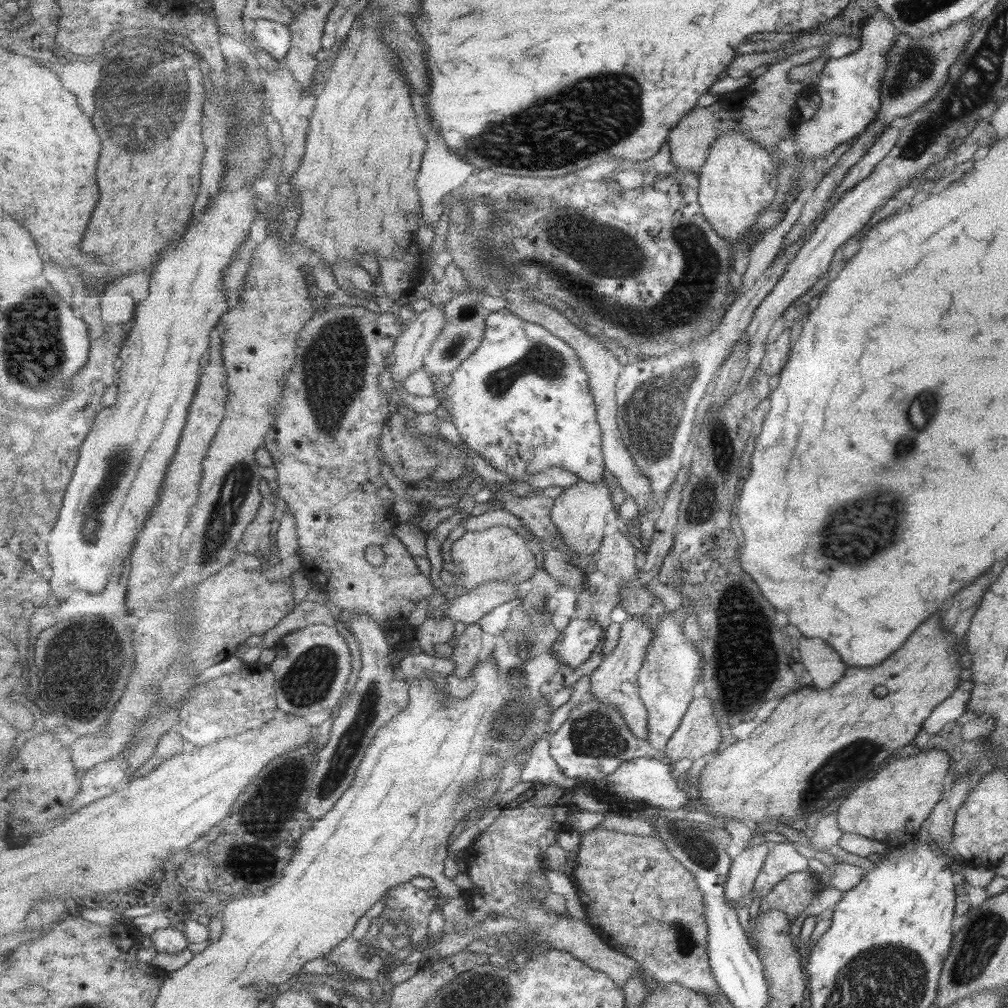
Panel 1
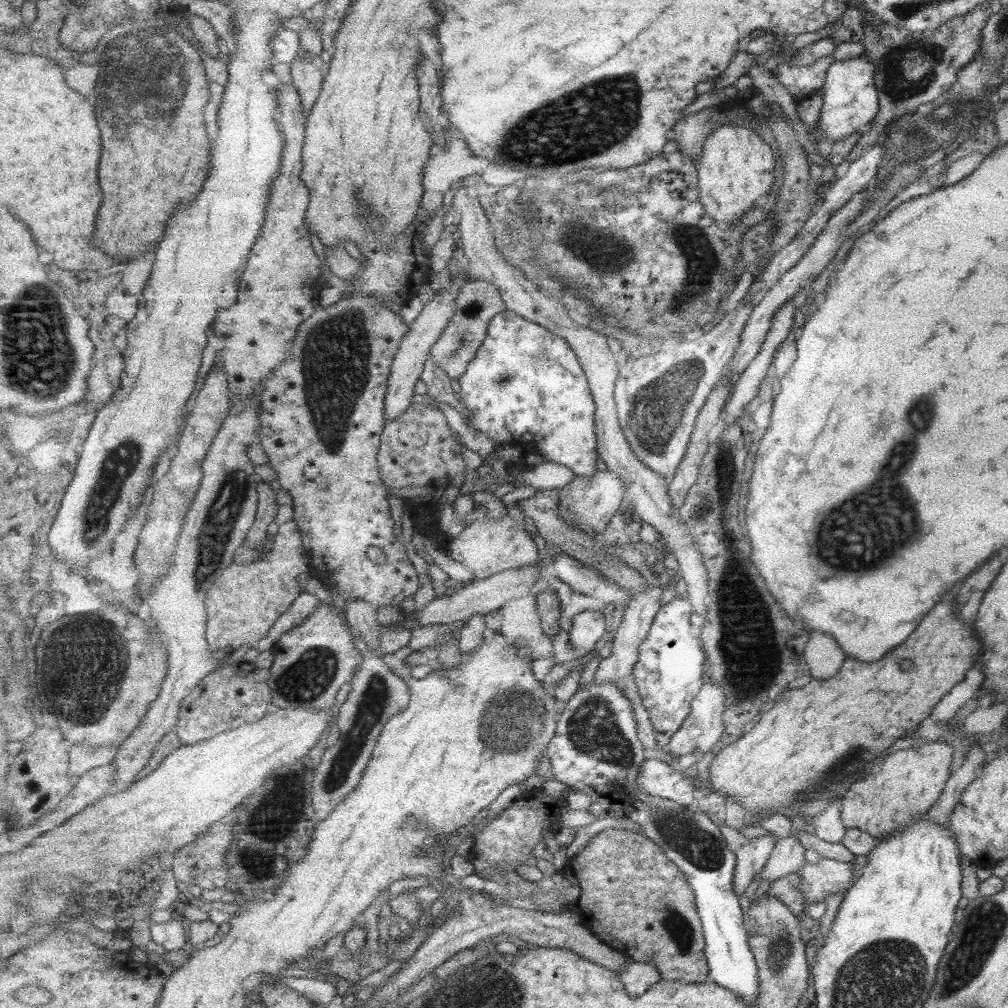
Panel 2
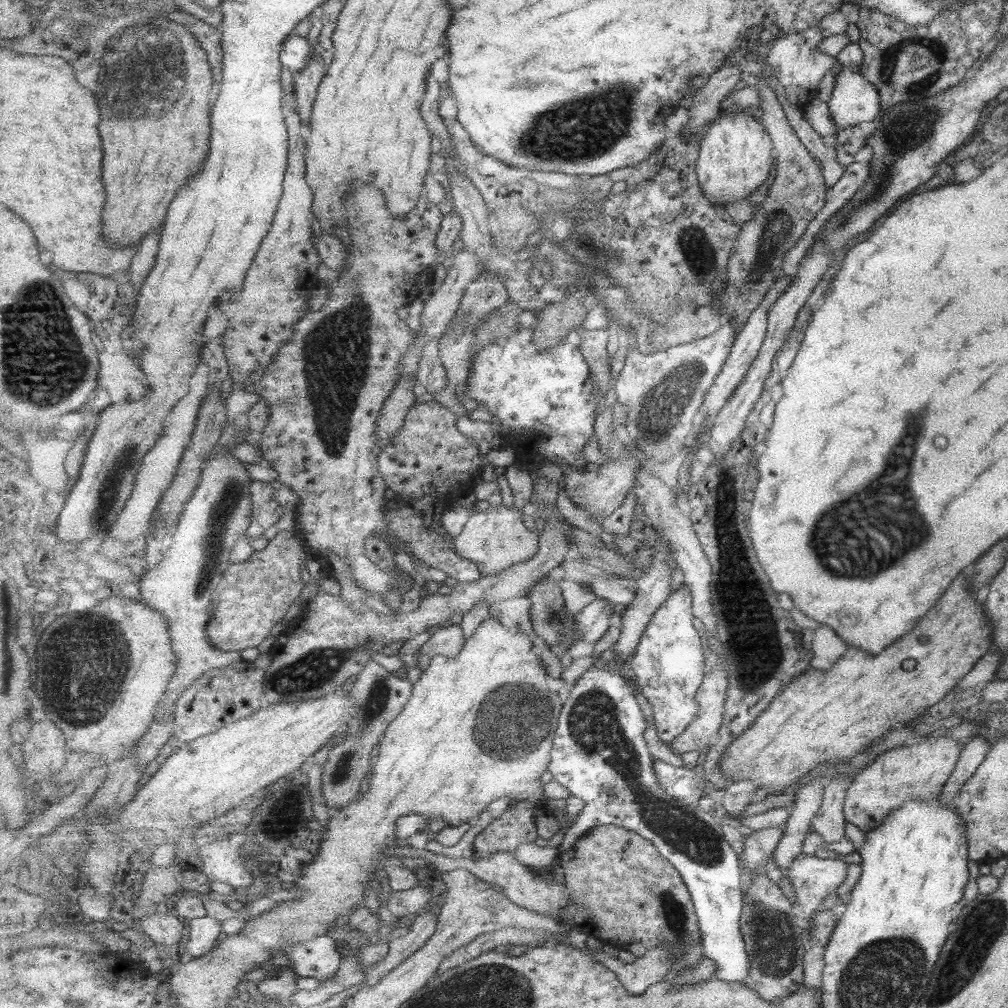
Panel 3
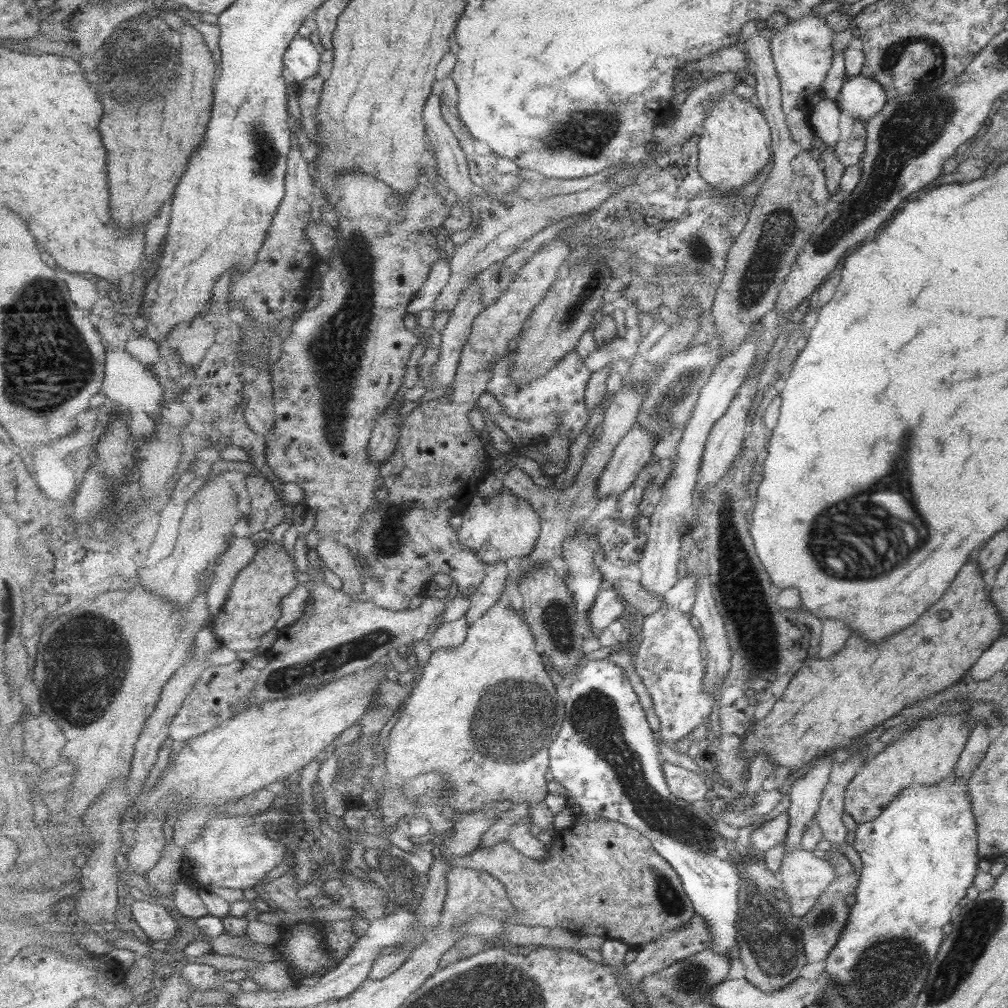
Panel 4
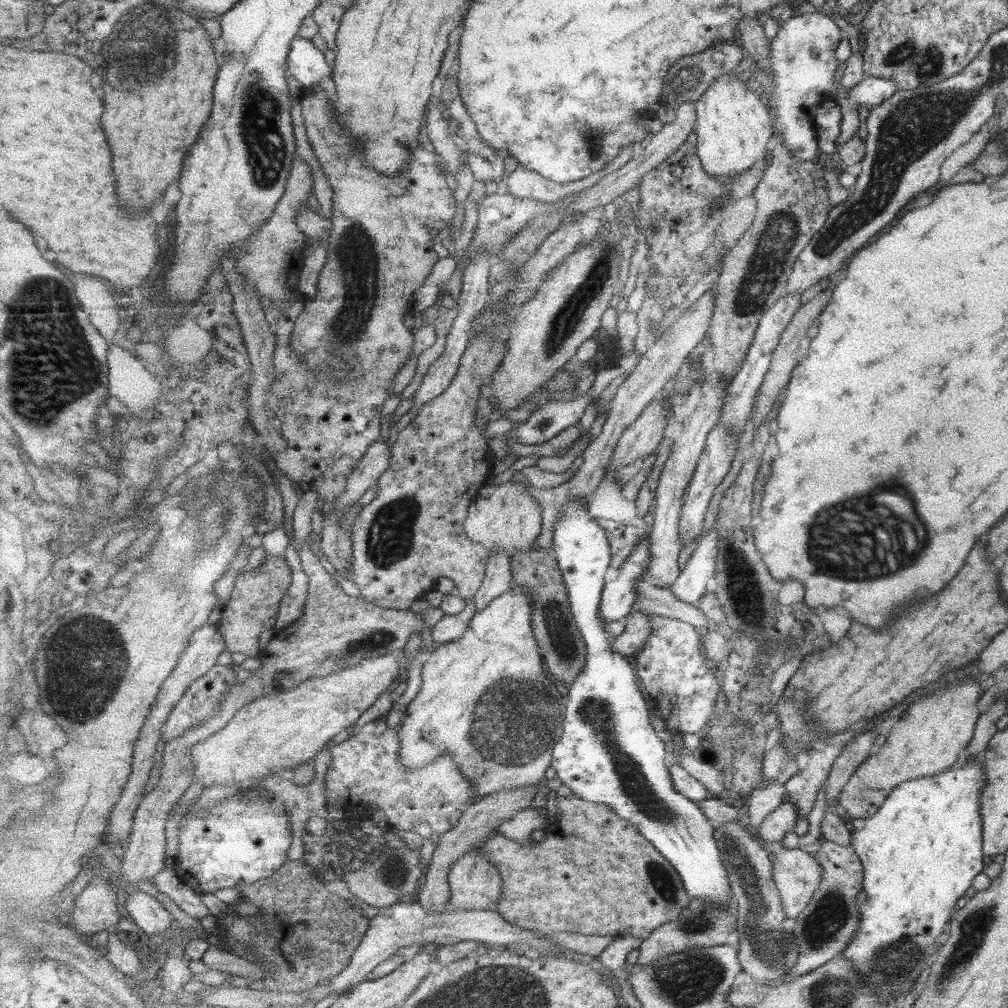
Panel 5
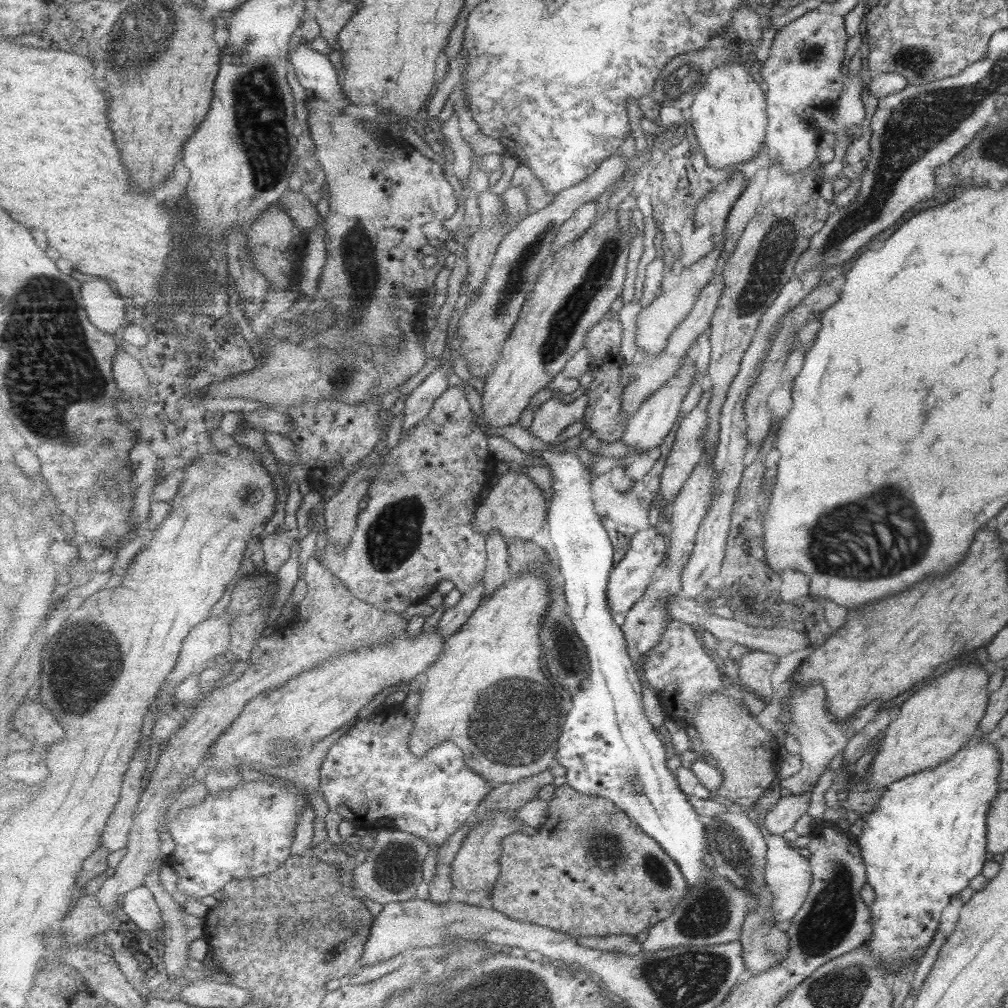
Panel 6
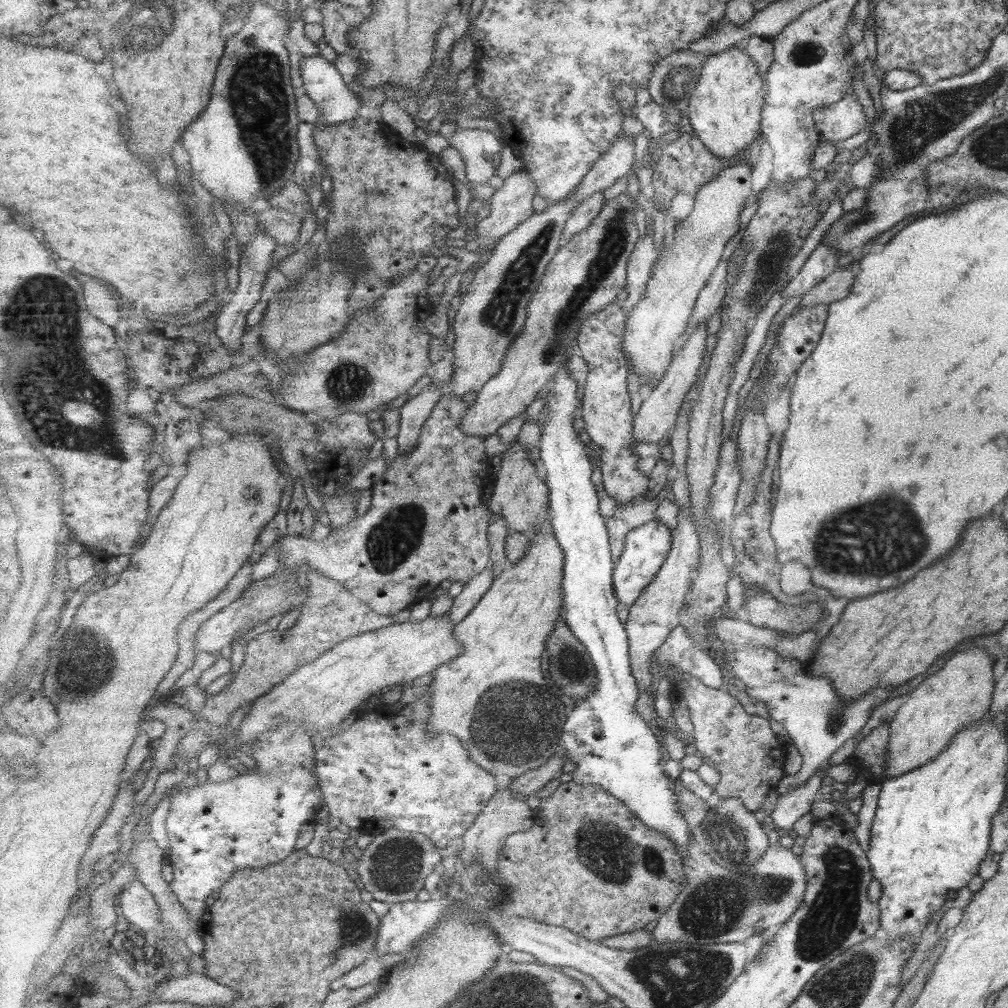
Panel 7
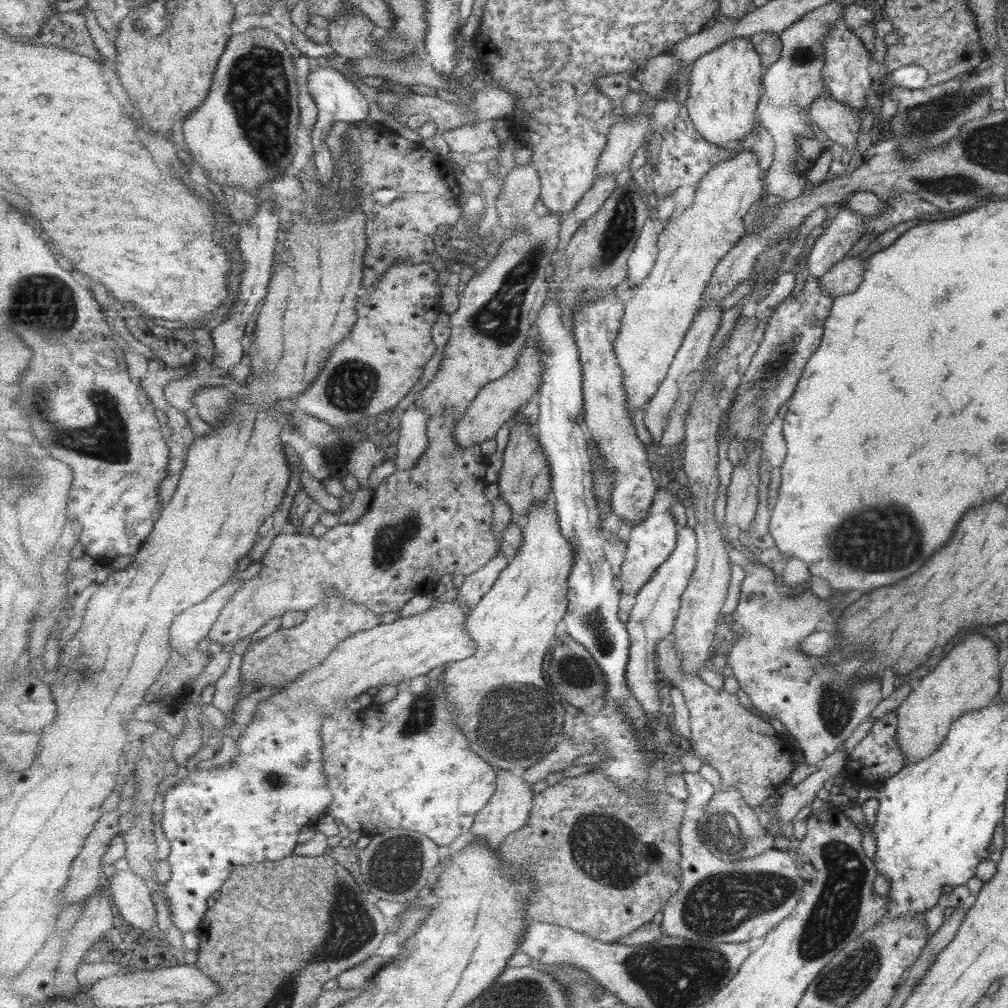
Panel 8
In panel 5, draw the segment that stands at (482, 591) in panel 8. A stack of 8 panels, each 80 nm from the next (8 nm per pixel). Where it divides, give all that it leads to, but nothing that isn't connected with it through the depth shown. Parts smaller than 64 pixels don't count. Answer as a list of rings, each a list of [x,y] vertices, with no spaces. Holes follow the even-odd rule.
[[[474,599],[465,601],[465,608],[457,615],[444,615],[431,629],[432,640],[435,645],[443,642],[461,640],[470,627],[471,619],[478,610]]]

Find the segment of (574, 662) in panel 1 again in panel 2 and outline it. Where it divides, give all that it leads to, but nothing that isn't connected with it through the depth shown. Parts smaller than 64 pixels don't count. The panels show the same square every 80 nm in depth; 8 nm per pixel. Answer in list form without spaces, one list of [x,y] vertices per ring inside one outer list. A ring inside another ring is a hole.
[[[588,610],[572,619],[572,629],[569,633],[569,646],[575,650],[593,650],[604,640],[608,632],[607,624],[603,619],[603,612]]]

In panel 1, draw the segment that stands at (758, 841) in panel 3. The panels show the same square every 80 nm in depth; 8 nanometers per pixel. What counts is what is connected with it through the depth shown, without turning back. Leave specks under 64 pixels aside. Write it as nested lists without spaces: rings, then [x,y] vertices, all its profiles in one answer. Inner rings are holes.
[[[765,844],[751,845],[734,859],[726,884],[727,900],[731,904],[740,905],[747,901],[769,851]]]

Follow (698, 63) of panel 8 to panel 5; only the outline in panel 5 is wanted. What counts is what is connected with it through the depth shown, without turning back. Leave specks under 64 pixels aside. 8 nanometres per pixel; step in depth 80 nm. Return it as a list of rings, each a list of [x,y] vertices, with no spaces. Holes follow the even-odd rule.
[[[723,75],[695,103],[698,116],[698,155],[707,174],[728,182],[749,168],[765,167],[770,156],[767,144],[774,136],[773,118],[761,96],[761,90],[747,90],[741,76]]]

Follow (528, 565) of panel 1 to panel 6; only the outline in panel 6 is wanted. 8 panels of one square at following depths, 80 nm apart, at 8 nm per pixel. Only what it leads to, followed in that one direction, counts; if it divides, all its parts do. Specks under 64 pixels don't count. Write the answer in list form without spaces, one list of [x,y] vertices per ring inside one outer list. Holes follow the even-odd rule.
[[[518,465],[509,466],[509,469],[497,478],[497,483],[479,504],[473,525],[486,536],[498,530],[507,540],[515,538],[534,540],[535,534],[547,522],[549,506],[544,490],[527,474],[521,472],[520,468]]]

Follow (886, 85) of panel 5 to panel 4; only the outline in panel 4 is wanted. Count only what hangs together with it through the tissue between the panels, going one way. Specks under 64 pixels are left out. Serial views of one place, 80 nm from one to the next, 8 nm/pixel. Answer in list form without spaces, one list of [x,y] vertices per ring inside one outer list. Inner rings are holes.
[[[859,75],[843,80],[834,101],[842,114],[866,122],[883,108],[887,99],[879,83]]]

